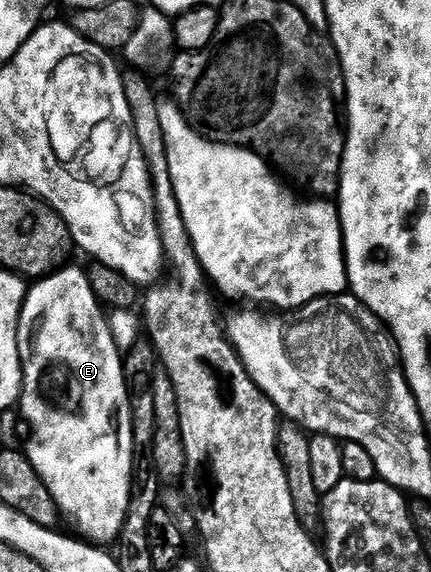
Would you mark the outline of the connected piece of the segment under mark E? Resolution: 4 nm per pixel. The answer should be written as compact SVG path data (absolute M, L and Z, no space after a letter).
M65 265L58 271L44 276L43 279L33 282L27 288L24 296L24 308L20 311L20 324L18 325L18 353L20 361L24 364L24 384L20 390L20 401L18 404L19 414L22 419L32 426L32 440L26 446L28 460L34 465L38 477L50 489L54 501L60 507L65 516L68 515L76 522L76 527L85 540L96 545L108 545L106 543L119 540L120 530L126 521L126 509L130 505L130 493L132 492L132 454L134 445L134 433L132 432L132 398L128 395L128 386L124 376L124 359L118 349L118 345L112 336L112 325L105 308L96 298L89 279L89 272L83 267L72 267Z

